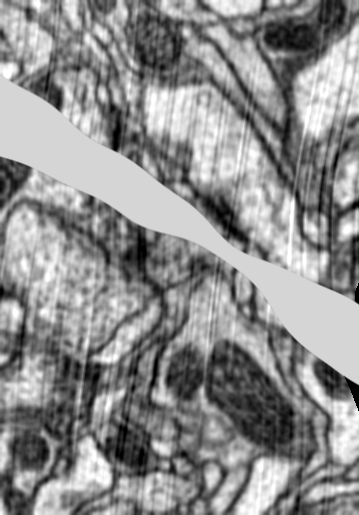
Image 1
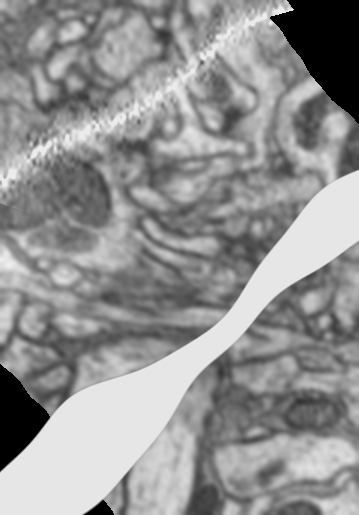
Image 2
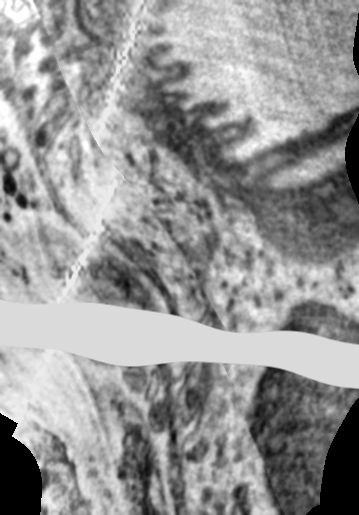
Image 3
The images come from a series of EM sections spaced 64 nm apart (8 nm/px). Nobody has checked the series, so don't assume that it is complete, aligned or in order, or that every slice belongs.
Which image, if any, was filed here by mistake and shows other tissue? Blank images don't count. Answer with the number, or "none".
3

